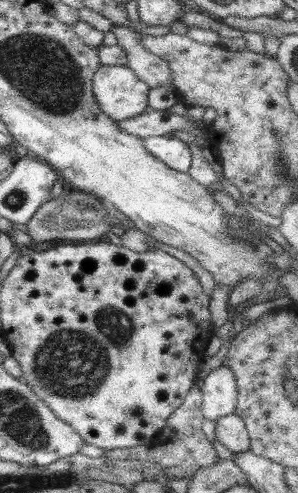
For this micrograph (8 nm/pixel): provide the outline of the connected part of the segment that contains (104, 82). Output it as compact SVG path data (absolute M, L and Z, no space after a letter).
M101 65L93 77L93 94L104 115L114 122L136 118L149 109L149 85L144 83L127 65Z

